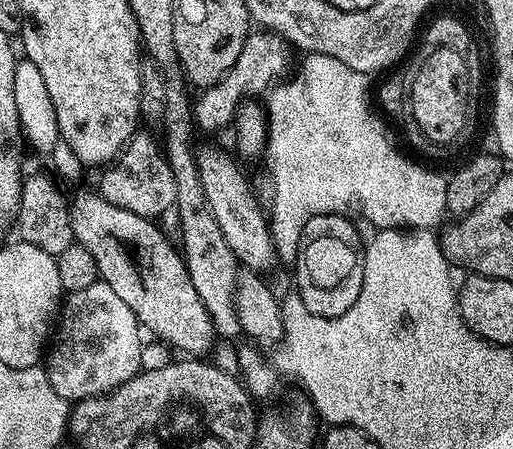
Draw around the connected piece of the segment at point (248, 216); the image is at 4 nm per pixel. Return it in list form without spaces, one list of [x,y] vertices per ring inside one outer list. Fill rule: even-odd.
[[[216,147],[199,148],[196,155],[198,173],[205,190],[208,209],[218,221],[222,234],[241,268],[265,273],[278,263],[278,245],[272,240],[272,229],[265,208],[256,200],[256,195],[247,179],[224,151]]]

